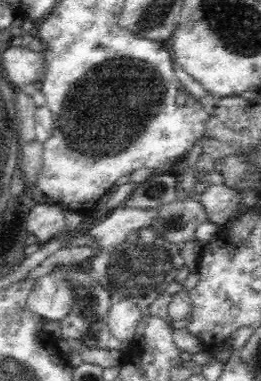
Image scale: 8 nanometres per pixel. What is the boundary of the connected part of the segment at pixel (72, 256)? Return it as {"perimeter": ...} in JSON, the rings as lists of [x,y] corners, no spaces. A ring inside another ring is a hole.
{"perimeter":[[[62,247],[49,255],[31,272],[29,272],[22,282],[27,282],[29,280],[34,281],[38,279],[38,277],[42,277],[42,275],[48,275],[48,273],[54,271],[56,266],[79,265],[82,261],[87,260],[93,254],[95,254],[95,250],[90,249],[90,247]]]}

